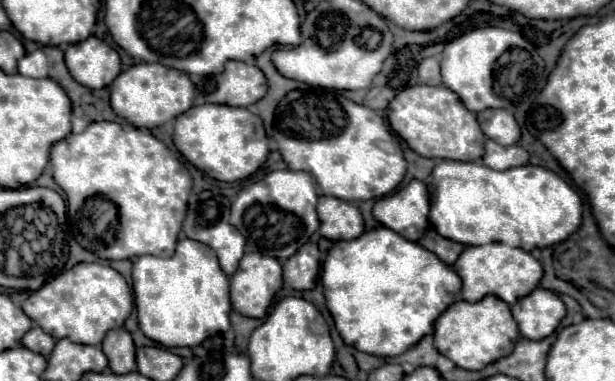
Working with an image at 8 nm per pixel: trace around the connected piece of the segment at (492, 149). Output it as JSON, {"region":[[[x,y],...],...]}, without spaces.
{"region":[[[486,139],[486,153],[482,157],[482,163],[488,165],[490,169],[506,171],[506,169],[512,169],[512,167],[526,165],[528,159],[530,159],[530,153],[520,145],[504,147],[504,145],[498,145],[492,139]]]}

